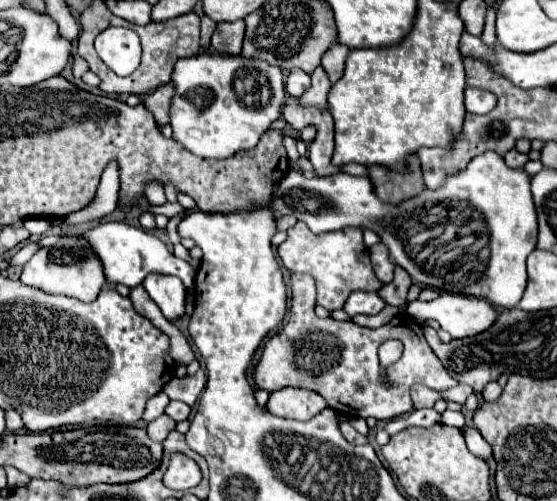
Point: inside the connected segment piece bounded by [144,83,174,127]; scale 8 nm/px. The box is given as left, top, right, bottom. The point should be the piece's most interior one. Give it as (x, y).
(158, 102)

